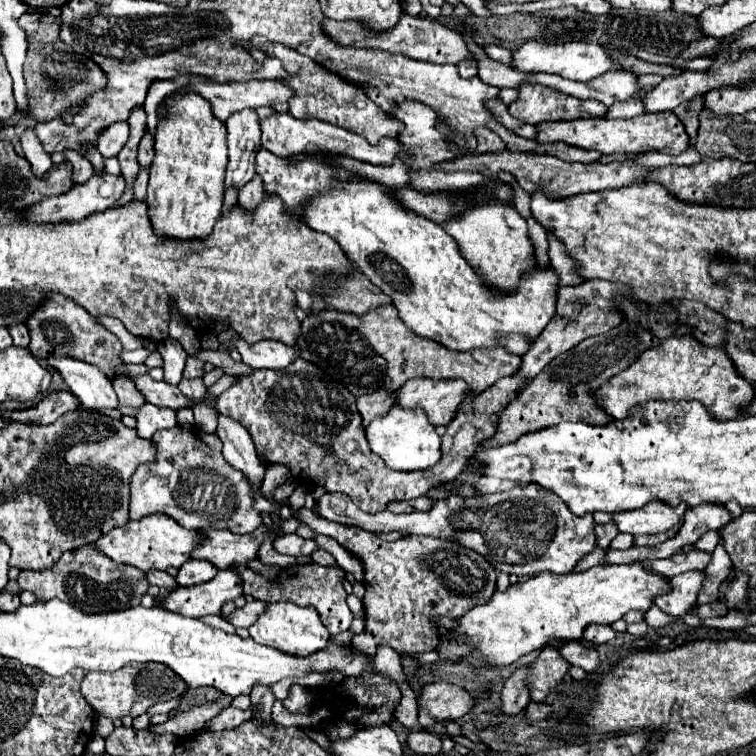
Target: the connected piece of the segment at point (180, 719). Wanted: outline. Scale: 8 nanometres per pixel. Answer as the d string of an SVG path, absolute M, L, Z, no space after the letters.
M226 697L220 703L202 705L202 707L196 707L196 709L184 711L184 713L178 713L174 717L170 717L168 721L160 723L160 725L150 725L148 729L150 731L156 731L156 733L172 733L176 737L188 737L188 735L196 733L208 719L212 719L214 715L218 715L220 709L224 709L228 705L230 705L230 697Z

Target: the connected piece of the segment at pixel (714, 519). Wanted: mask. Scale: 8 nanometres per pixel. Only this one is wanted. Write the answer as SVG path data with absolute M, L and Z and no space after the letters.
M706 503L698 507L690 507L684 515L684 523L676 537L654 545L654 547L630 547L626 551L608 551L606 563L634 563L644 559L664 559L680 551L688 543L696 543L706 531L720 529L730 521L730 513L720 503Z

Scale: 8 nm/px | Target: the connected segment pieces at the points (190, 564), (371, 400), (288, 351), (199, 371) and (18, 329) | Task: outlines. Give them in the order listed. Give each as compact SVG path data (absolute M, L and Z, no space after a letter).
M190 559L186 561L186 565L180 567L176 581L182 587L192 587L192 585L200 585L206 583L210 579L214 579L218 573L218 569L214 569L214 565L210 565L208 561L200 561L200 559Z
M376 391L370 395L358 397L358 411L362 415L362 423L368 425L374 417L386 415L394 405L394 397L388 391Z
M238 339L232 347L238 349L244 363L254 369L284 369L286 365L294 363L300 357L298 349L282 345L282 341L270 341L270 339L258 341L256 345Z
M188 357L186 369L184 369L184 377L186 379L196 379L196 377L204 377L204 361L198 361L198 357Z
M10 325L10 335L14 339L14 345L18 347L28 347L30 345L30 331L26 325Z

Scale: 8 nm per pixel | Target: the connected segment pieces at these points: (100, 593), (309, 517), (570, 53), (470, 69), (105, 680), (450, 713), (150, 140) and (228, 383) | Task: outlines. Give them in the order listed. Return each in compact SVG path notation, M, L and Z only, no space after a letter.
M84 545L80 549L66 551L52 569L46 569L46 571L20 571L18 585L20 585L20 589L34 593L36 599L40 599L40 601L60 599L60 601L78 605L78 609L86 609L86 613L88 611L90 613L108 613L108 611L136 607L136 605L140 605L142 595L146 595L146 591L150 587L150 583L146 581L144 571L134 569L132 565L114 565L114 561L110 561L110 557L106 557L104 553L98 553L98 549L94 549L94 545Z
M306 507L294 511L294 515L300 521L306 521L314 533L338 539L342 547L356 553L356 557L364 563L366 629L374 633L376 643L388 643L400 655L434 649L442 635L434 617L458 619L472 607L490 601L496 593L494 567L490 567L484 557L458 543L424 535L410 535L386 543L364 529L326 521Z
M528 39L526 43L522 43L518 49L512 51L512 61L510 67L518 69L518 71L526 71L526 73L558 73L566 79L574 79L574 81L588 81L594 79L602 73L606 73L608 69L622 69L620 65L616 65L610 55L604 51L602 45L596 43L584 43L584 41L570 41L570 43L562 43L562 45L552 45L552 43L538 43L534 39Z
M468 57L468 59L460 61L456 67L458 67L458 73L460 73L464 79L470 79L470 77L478 75L478 69L476 69L476 61L474 61L472 57Z
M130 663L114 673L86 673L82 681L82 695L92 705L94 711L110 717L110 719L122 719L126 715L138 717L148 711L158 701L170 701L180 697L186 691L184 681L170 671L166 665L158 663Z
M438 681L422 687L418 707L426 709L438 723L450 723L470 713L470 709L474 707L474 697L454 685Z
M146 129L144 137L142 137L142 141L140 141L140 147L138 147L138 163L140 163L142 167L150 167L152 159L154 159L154 137L152 137L152 133Z
M224 374L212 387L207 389L206 395L208 397L218 397L223 391L230 388L237 382L238 377Z

